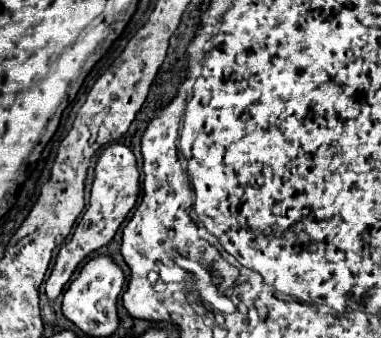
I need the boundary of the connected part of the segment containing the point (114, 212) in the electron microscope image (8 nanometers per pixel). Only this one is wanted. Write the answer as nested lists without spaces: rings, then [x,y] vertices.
[[[123,144],[107,146],[101,152],[99,162],[95,166],[95,180],[93,180],[93,188],[91,188],[89,208],[83,214],[83,218],[79,220],[71,240],[65,246],[61,246],[57,262],[53,266],[53,272],[51,272],[51,276],[45,284],[45,294],[47,294],[49,300],[55,300],[61,294],[63,286],[71,280],[75,268],[89,254],[97,252],[99,248],[107,246],[113,240],[113,236],[119,230],[121,222],[129,216],[129,212],[137,204],[137,198],[139,198],[139,170],[137,170],[137,162],[135,162],[133,152]]]

